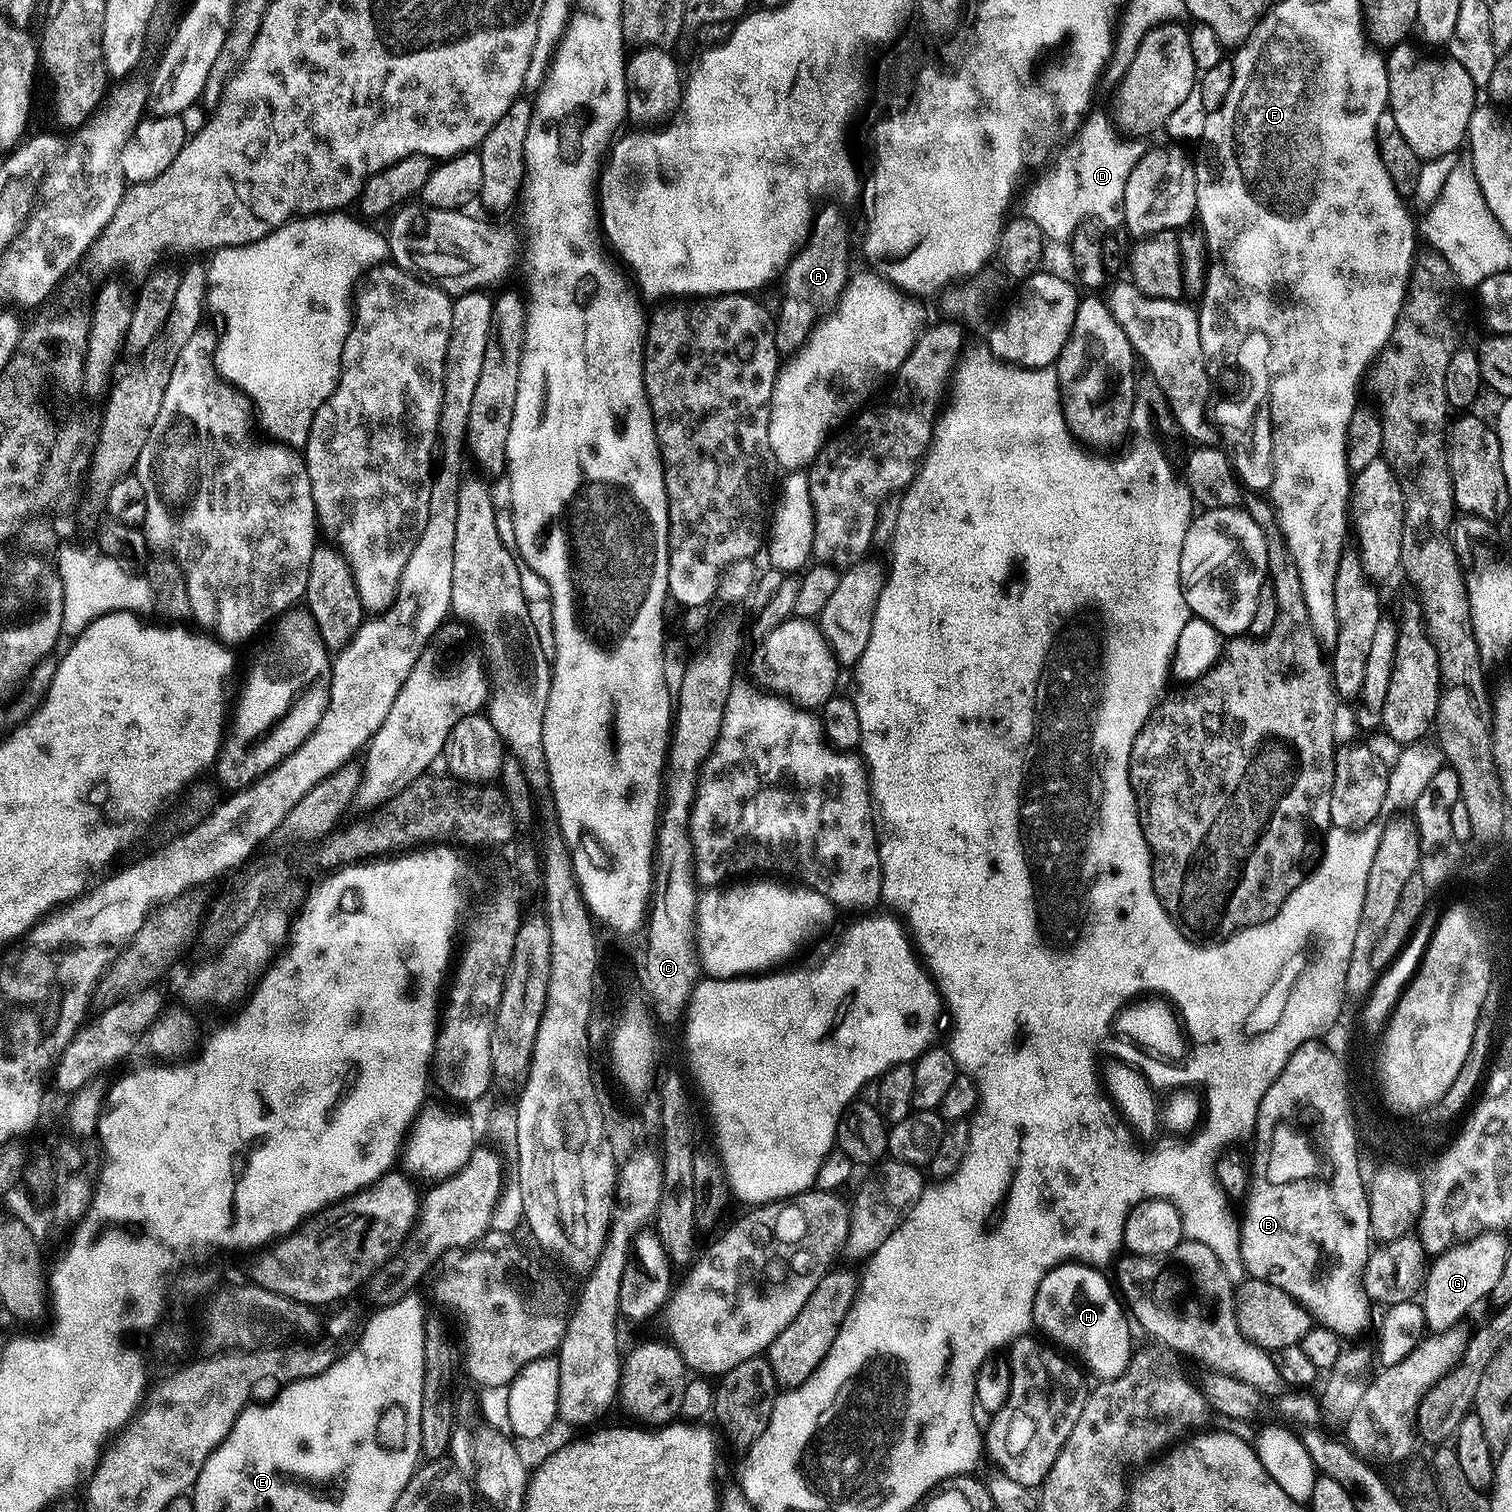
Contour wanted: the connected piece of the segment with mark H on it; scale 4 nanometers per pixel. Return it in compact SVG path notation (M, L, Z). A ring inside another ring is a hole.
M1064 1261L1048 1270L1035 1294L1032 1303L1032 1317L1035 1327L1050 1336L1055 1345L1064 1346L1072 1353L1080 1356L1093 1374L1101 1381L1112 1380L1122 1374L1129 1364L1134 1351L1130 1334L1130 1320L1111 1284L1111 1281L1100 1273L1093 1265L1081 1264L1079 1261Z

